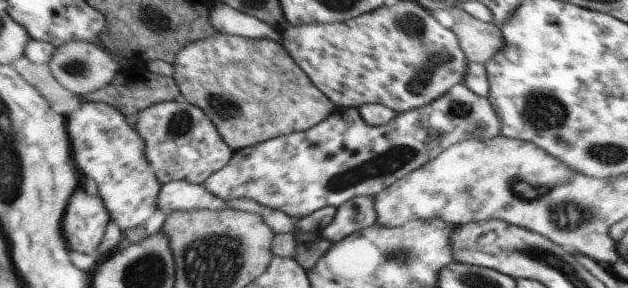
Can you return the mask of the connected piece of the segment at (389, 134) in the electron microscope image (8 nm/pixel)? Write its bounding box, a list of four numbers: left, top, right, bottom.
[203,82,501,220]

